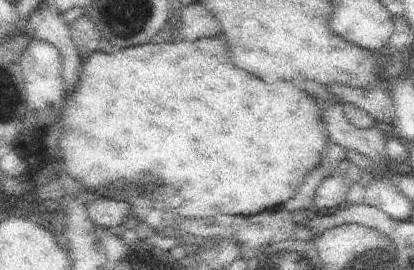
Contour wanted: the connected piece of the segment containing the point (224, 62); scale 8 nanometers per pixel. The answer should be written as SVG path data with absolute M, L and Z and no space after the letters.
M222 34L214 38L206 38L206 40L194 40L194 42L186 40L186 44L184 42L174 42L174 44L168 44L168 42L146 44L144 42L144 44L128 46L120 50L116 48L108 54L98 50L98 52L92 52L86 60L82 60L82 70L78 74L80 78L76 86L72 90L64 88L66 96L62 104L62 116L58 116L54 136L50 140L50 146L58 148L60 152L56 170L68 182L68 186L78 184L84 188L92 188L94 192L100 192L102 196L108 196L110 200L114 198L118 202L130 204L130 216L142 214L146 210L162 210L162 212L178 214L182 218L208 218L208 216L214 218L218 214L252 216L272 206L284 206L296 194L304 176L322 162L326 144L330 144L326 128L324 128L322 112L318 104L314 102L314 98L298 90L296 86L292 86L292 82L276 80L272 86L268 86L256 76L246 74L244 70L238 70L230 62L230 52Z

